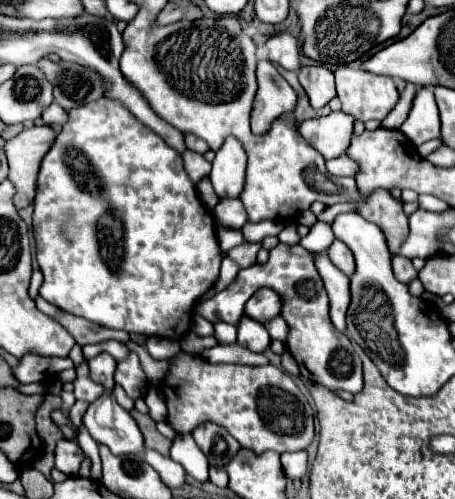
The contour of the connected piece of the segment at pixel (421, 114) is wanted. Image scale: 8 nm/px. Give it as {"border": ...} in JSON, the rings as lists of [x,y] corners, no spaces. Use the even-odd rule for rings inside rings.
{"border":[[[421,87],[415,93],[411,113],[401,125],[401,131],[415,143],[421,145],[429,139],[439,139],[439,111],[431,87]]]}

